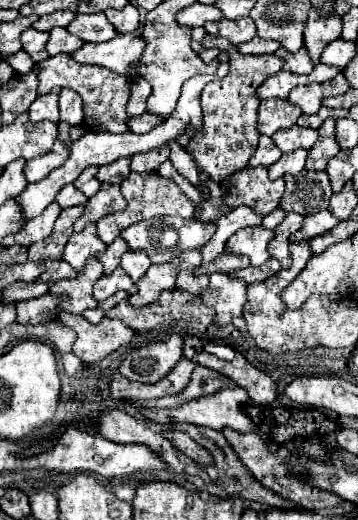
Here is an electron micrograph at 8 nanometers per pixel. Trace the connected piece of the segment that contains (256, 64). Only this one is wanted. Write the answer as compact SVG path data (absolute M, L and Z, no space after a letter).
M206 35L200 45L216 47L230 55L230 73L224 79L212 81L202 91L202 129L194 135L194 139L188 143L186 151L192 155L196 165L208 173L216 183L226 179L228 175L242 171L248 167L248 161L252 157L252 151L256 151L258 145L258 105L260 97L256 95L256 89L274 73L278 73L284 67L284 61L276 55L242 55L230 41L224 41L222 37Z

